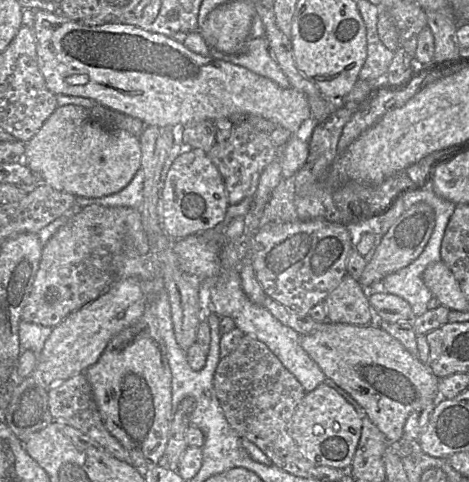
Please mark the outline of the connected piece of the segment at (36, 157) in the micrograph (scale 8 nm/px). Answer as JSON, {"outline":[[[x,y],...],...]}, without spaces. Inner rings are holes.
{"outline":[[[80,105],[58,107],[26,143],[25,163],[39,182],[75,196],[98,198],[122,190],[141,166],[139,137],[99,124]]]}

